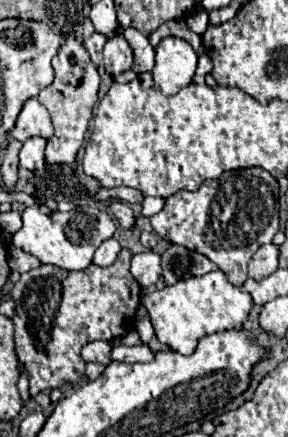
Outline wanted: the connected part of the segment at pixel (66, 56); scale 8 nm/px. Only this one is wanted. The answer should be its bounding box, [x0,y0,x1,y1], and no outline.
[37,38,101,164]

